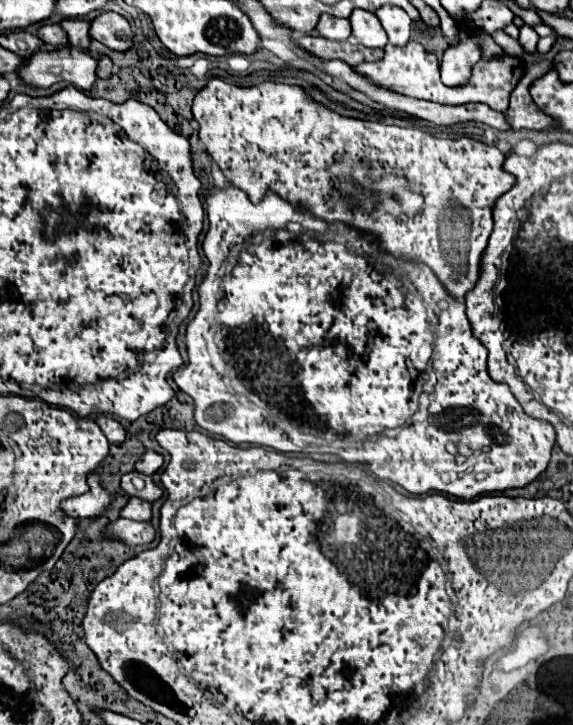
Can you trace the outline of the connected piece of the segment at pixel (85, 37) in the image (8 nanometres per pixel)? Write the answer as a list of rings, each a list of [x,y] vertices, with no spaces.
[[[64,19],[64,21],[60,21],[60,27],[68,35],[68,43],[74,47],[80,47],[80,49],[86,49],[90,43],[88,25],[90,23],[86,19]]]

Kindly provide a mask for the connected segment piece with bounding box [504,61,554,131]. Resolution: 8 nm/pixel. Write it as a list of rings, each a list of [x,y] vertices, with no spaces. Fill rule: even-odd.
[[[538,63],[538,65],[532,65],[528,69],[528,73],[520,79],[520,83],[516,85],[516,89],[512,91],[510,95],[510,105],[508,105],[508,111],[504,113],[510,129],[552,129],[554,127],[554,121],[550,117],[546,117],[532,101],[530,93],[528,93],[528,87],[530,83],[540,77],[542,73],[548,71],[552,63]]]

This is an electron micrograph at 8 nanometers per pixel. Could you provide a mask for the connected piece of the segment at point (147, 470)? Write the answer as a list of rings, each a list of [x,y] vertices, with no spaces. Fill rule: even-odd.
[[[146,451],[146,453],[140,457],[140,461],[136,461],[134,469],[136,469],[138,473],[152,475],[154,471],[160,469],[160,465],[162,465],[162,457],[160,457],[156,451]]]

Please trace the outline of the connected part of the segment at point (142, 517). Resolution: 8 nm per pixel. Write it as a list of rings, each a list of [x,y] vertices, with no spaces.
[[[130,497],[126,507],[120,511],[120,517],[124,519],[132,519],[132,521],[150,521],[152,513],[150,513],[150,503],[142,501],[138,497]]]

